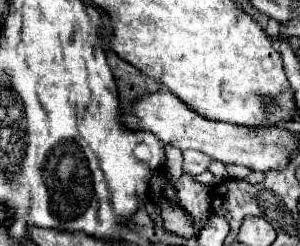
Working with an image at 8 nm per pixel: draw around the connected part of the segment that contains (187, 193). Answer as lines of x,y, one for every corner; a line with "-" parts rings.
182,175
178,179
176,195
180,201
180,207
186,211
186,215
192,219
194,229
202,229
202,225
210,217
210,203
212,203
212,187
196,183
192,175

